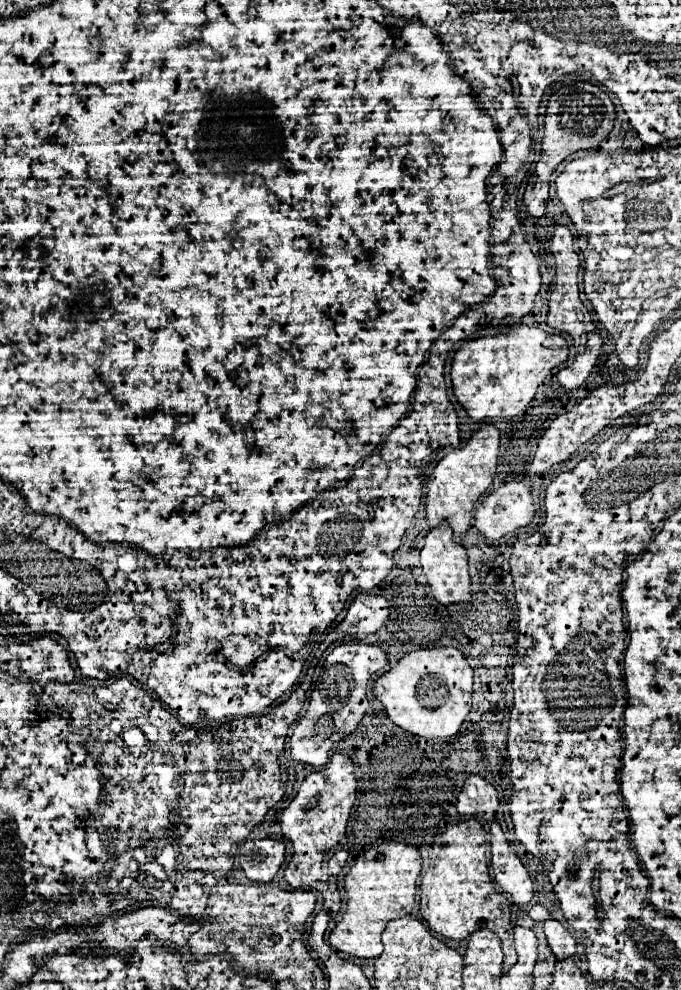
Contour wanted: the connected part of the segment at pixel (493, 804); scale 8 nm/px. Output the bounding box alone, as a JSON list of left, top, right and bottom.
[457,774,499,816]

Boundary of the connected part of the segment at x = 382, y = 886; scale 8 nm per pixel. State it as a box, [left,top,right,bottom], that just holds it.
[329,842,421,960]

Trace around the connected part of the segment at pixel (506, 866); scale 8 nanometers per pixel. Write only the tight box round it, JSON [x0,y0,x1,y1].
[491,854,533,906]

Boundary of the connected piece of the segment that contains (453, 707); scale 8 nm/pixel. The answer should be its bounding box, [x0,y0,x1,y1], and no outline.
[375,648,473,738]

